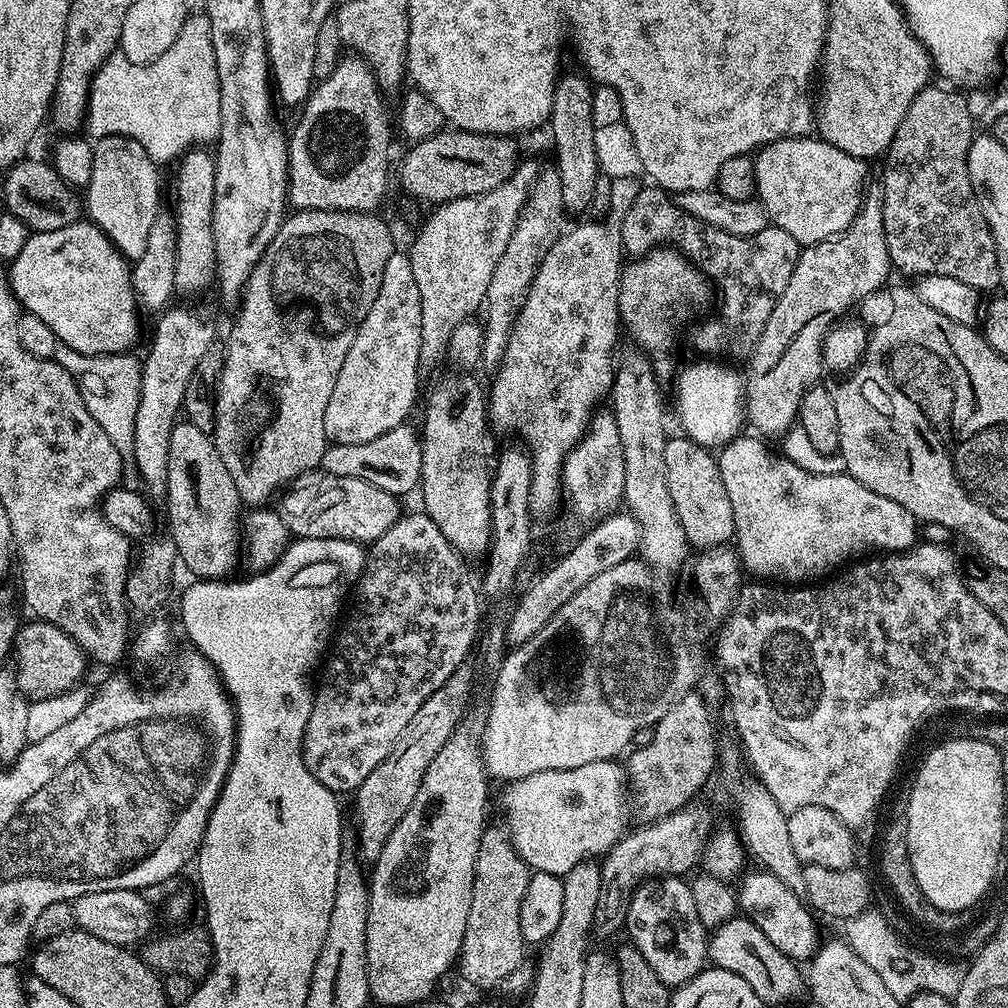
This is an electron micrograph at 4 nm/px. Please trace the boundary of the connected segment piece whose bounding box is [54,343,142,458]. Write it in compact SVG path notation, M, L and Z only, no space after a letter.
M62 343L56 345L56 363L62 365L76 380L82 398L86 402L86 410L94 414L94 422L106 430L110 442L121 456L131 457L134 450L134 418L138 414L140 401L140 373L142 364L132 354L115 356L87 356L78 354L78 350L70 350L70 346Z

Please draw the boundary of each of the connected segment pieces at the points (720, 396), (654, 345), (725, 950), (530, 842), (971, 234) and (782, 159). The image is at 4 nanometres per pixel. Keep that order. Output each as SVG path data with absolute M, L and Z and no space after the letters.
M696 358L693 364L688 364L684 369L677 371L674 376L676 380L676 412L680 415L680 424L683 435L701 444L703 448L709 450L719 449L721 446L729 444L741 435L742 429L746 424L746 413L744 410L744 381L745 377L740 376L731 368L731 363L721 362L716 358Z
M671 246L653 248L646 256L633 259L632 265L623 269L620 277L620 319L623 327L628 328L630 335L636 339L635 347L643 350L652 361L652 370L657 377L671 377L674 372L672 368L672 319L676 316L679 308L704 308L708 299L713 299L714 288L709 277L705 276L688 257L677 252Z
M737 914L730 920L722 922L711 929L708 938L708 960L715 967L730 970L730 974L738 974L742 982L750 985L750 990L762 998L765 1006L772 1004L784 1004L790 996L796 995L804 988L804 976L797 968L797 963L788 955L782 954L758 926L743 914Z
M616 760L590 762L587 766L574 766L574 770L546 770L530 774L521 780L511 781L505 788L508 789L504 792L503 823L508 838L529 869L537 872L563 878L570 870L574 870L574 866L603 857L620 841L629 827L630 785L625 765Z
M929 84L918 93L914 102L910 104L906 117L899 124L884 158L884 161L886 160L886 168L884 170L884 178L880 180L883 192L883 230L886 234L889 263L895 269L897 267L902 273L913 276L913 278L921 276L957 278L958 281L965 282L966 285L976 291L986 292L986 290L999 287L1000 271L997 270L996 247L993 244L993 234L988 228L985 216L982 214L977 198L973 194L972 179L969 176L968 156L969 148L976 136L976 120L973 116L968 119L968 124L952 124L952 120L956 120L956 116L948 116L948 112L936 112L936 108L952 108L952 112L956 112L956 108L960 108L960 104L963 104L965 101L967 101L967 97L963 93L950 92L936 87L935 84Z
M789 136L783 140L774 140L765 143L754 156L756 196L760 205L766 210L769 221L775 227L786 230L786 234L790 234L790 238L794 238L801 246L831 240L833 236L839 236L841 232L846 231L858 214L860 204L864 200L866 181L869 179L869 165L863 159L852 157L821 138L812 139Z

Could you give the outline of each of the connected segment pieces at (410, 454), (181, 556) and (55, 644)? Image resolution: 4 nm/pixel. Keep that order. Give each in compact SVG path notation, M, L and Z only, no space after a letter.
M405 422L364 443L331 443L322 458L320 468L336 477L362 478L379 489L395 496L403 496L419 485L422 464L422 440L419 433Z
M177 422L170 434L167 500L166 532L176 548L179 563L201 580L231 577L236 563L239 565L242 560L242 532L238 527L242 501L238 486L234 486L234 478L230 478L230 470L226 470L226 462L218 454L216 441L187 422Z
M33 619L32 624L21 623L14 641L14 671L21 692L29 701L54 698L63 692L71 692L81 683L84 667L90 664L78 642L58 626L44 620Z

